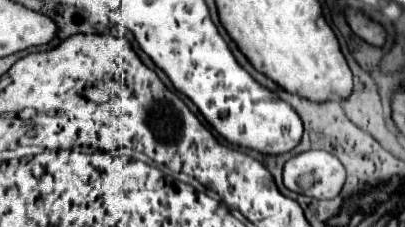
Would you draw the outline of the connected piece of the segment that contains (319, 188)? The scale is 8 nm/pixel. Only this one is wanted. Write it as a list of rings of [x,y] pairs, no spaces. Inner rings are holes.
[[[311,149],[285,163],[283,183],[287,189],[313,199],[333,199],[345,183],[345,169],[335,155]]]

